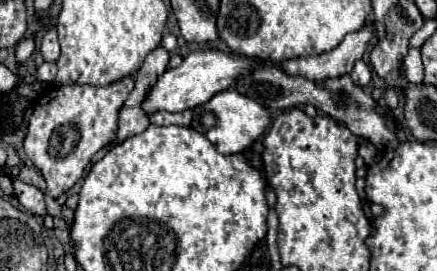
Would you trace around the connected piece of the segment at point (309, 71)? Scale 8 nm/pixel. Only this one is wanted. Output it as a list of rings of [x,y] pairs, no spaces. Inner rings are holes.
[[[366,24],[358,32],[348,34],[334,50],[318,54],[318,56],[304,56],[294,60],[284,60],[278,66],[294,76],[304,76],[310,80],[326,80],[348,74],[358,58],[364,56],[368,42],[374,38],[374,24]]]

